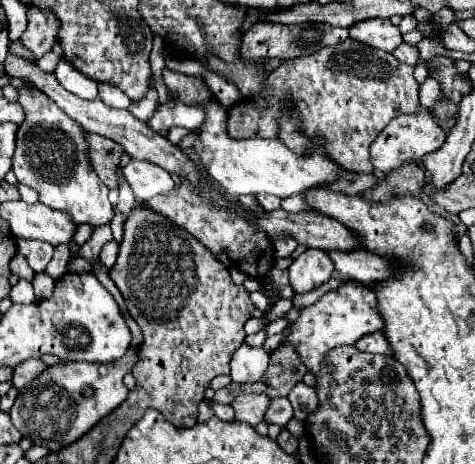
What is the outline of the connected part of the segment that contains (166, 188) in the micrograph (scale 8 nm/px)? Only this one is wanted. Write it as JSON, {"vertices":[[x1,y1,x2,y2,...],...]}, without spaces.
{"vertices":[[131,159,125,167,123,167,123,175,135,195,137,201,147,201,153,195,159,193,169,193,175,187,175,181,171,179,171,175,161,169,155,163,149,161,139,161,139,159]]}

